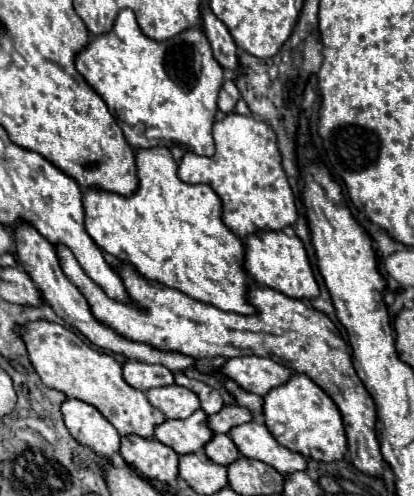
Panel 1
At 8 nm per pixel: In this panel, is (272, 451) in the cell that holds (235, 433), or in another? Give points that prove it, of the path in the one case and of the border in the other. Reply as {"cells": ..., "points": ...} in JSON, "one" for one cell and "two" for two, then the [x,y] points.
{"cells":"one","points":[[241,432]]}

